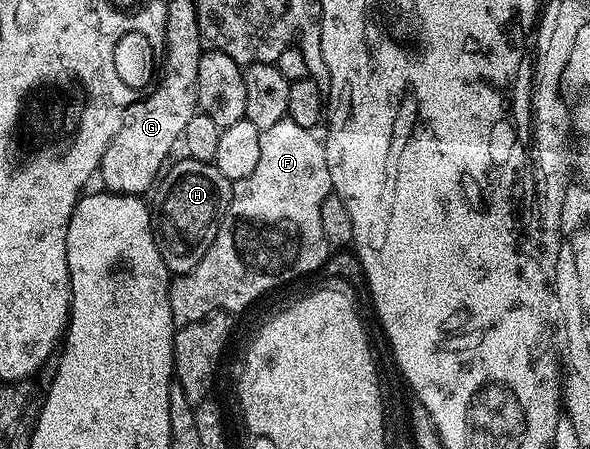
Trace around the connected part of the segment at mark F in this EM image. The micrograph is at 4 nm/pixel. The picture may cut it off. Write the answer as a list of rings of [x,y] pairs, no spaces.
[[[288,117],[261,132],[259,161],[251,177],[243,177],[232,184],[229,210],[219,225],[219,233],[215,233],[215,241],[211,241],[211,249],[203,253],[191,270],[172,276],[169,300],[174,324],[194,323],[216,311],[238,313],[251,306],[260,295],[275,290],[280,283],[289,283],[308,271],[320,272],[324,268],[331,248],[327,237],[323,237],[323,201],[333,191],[333,182],[327,169],[325,144],[315,135]]]

